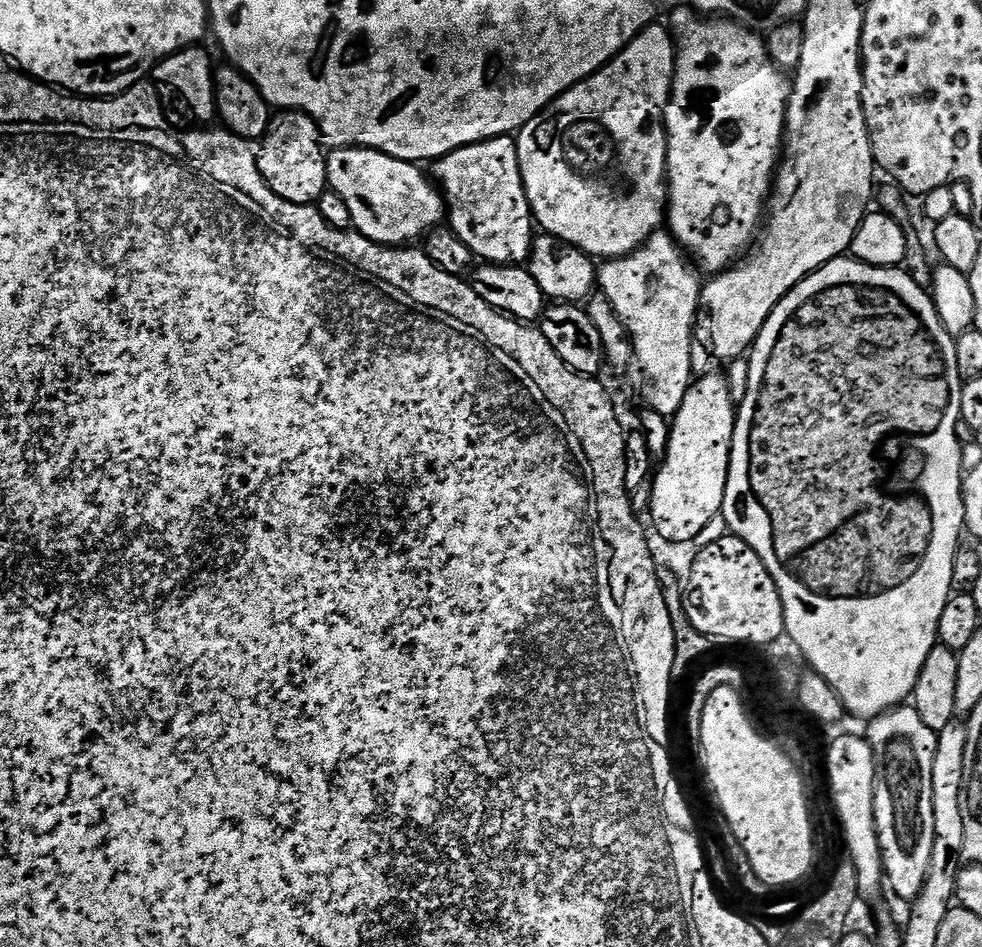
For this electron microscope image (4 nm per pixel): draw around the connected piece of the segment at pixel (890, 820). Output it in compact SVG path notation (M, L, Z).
M897 706L891 712L877 716L866 732L866 739L873 750L873 758L876 763L876 789L874 790L874 818L878 842L881 846L881 858L884 860L884 874L887 887L896 891L896 896L905 902L911 902L919 896L930 870L930 854L934 854L934 802L932 801L932 783L924 778L920 785L903 784L907 776L916 776L920 768L912 764L908 756L900 756L908 748L912 740L914 726L920 724L920 715L915 706Z

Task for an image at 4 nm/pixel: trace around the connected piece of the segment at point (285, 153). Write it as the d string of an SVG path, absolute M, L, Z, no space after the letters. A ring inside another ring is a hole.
M284 110L264 132L264 145L255 153L262 178L286 202L315 205L328 188L328 162L318 129L303 112Z

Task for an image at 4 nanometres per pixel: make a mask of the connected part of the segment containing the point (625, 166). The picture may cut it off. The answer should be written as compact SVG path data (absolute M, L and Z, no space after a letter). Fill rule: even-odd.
M657 22L643 28L608 64L530 118L515 137L535 223L541 224L547 235L557 236L593 258L628 256L666 224L668 132L664 129L664 107L675 71L675 45L673 33L662 25Z

